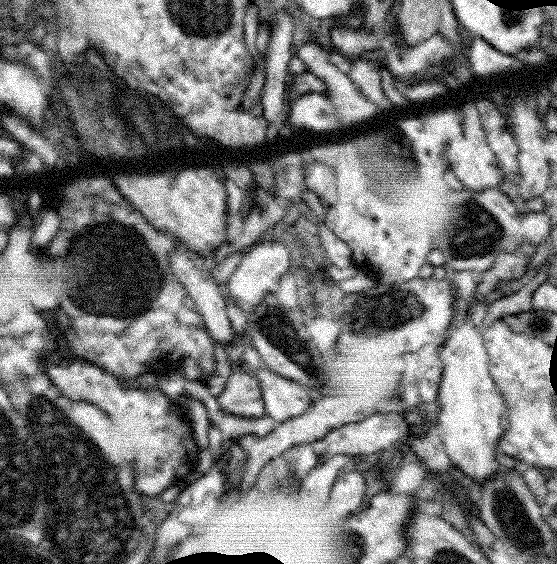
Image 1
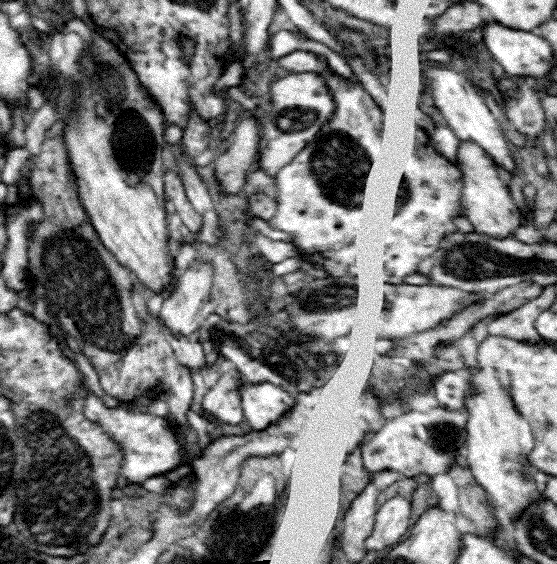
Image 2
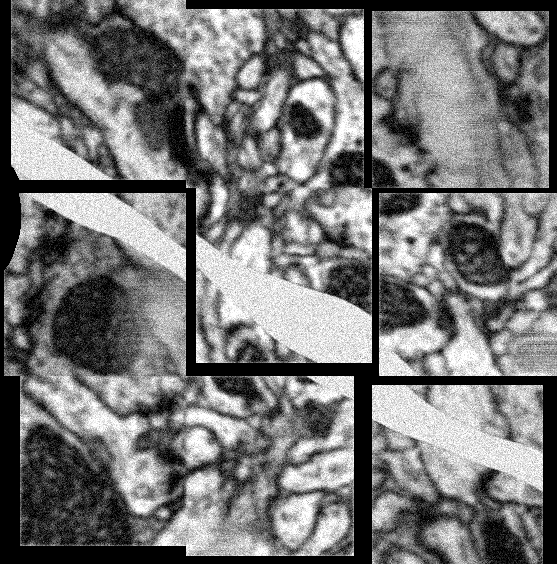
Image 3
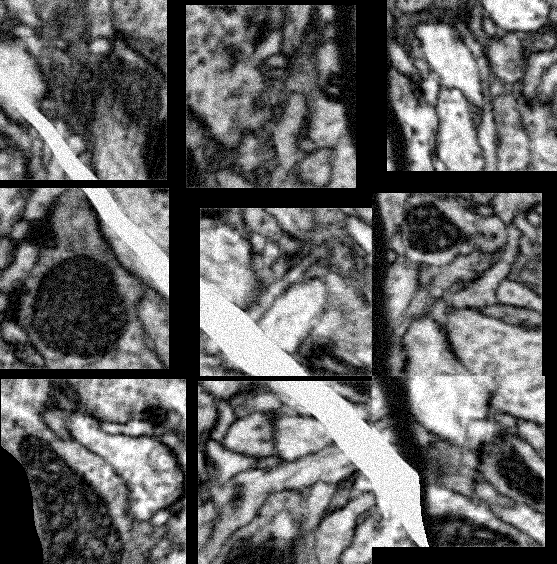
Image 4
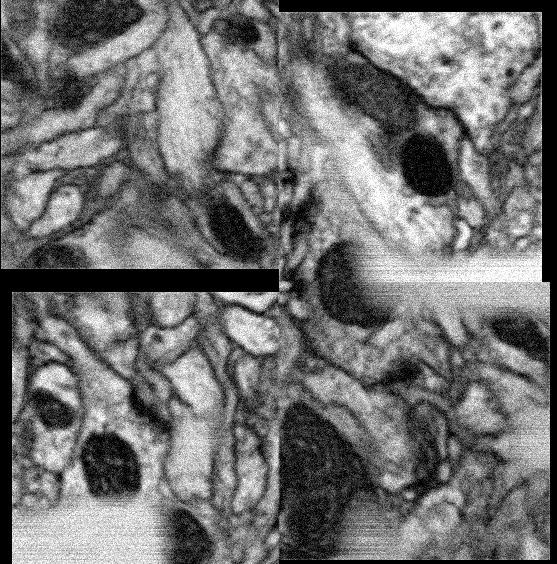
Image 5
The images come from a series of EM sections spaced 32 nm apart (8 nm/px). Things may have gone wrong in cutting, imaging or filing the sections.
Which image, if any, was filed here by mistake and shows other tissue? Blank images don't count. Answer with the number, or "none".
none

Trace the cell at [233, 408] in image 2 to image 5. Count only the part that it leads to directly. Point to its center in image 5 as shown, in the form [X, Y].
[479, 408]

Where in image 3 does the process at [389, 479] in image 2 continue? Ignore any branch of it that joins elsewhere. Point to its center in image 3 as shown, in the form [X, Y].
[294, 519]

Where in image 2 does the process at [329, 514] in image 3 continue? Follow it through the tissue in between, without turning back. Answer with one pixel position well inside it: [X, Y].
[393, 520]

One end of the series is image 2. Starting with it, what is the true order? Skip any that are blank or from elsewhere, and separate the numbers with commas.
2, 4, 1, 5, 3

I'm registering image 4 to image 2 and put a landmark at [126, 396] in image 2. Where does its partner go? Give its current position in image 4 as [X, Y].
[121, 419]

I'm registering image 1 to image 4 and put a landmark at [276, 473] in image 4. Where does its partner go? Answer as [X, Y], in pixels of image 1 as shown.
[270, 436]

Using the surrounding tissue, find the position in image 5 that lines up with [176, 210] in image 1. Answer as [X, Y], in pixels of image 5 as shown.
[410, 238]

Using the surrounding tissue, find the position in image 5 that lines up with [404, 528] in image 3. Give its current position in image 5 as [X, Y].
[128, 200]

